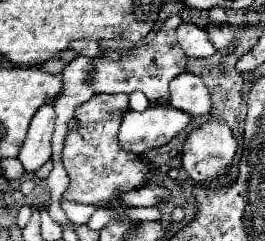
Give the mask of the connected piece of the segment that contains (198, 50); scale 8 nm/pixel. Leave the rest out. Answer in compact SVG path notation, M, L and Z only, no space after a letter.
M180 24L176 30L176 36L186 56L214 56L216 54L216 48L210 42L208 34L194 24Z

